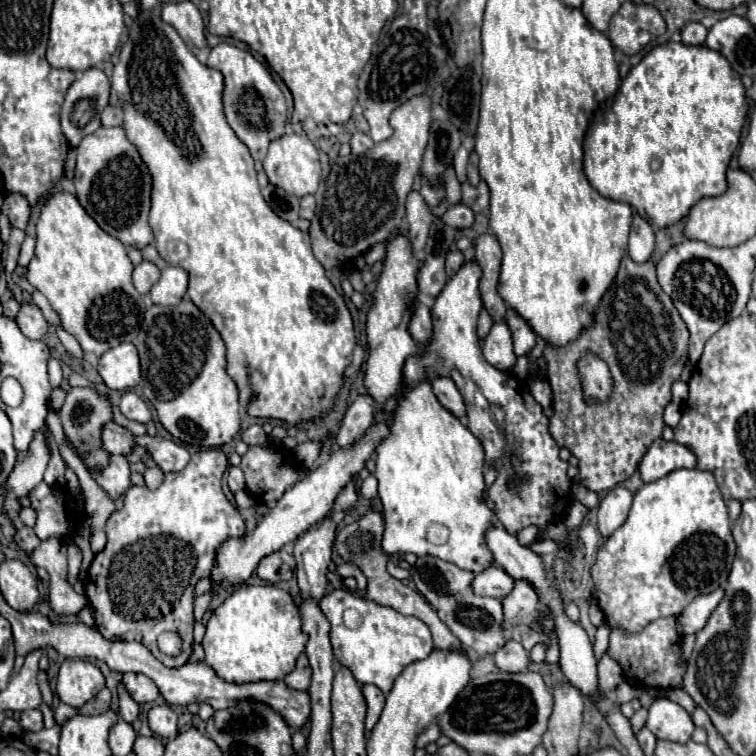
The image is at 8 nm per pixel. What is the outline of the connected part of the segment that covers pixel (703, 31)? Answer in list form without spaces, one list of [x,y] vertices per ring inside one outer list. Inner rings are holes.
[[[686,23],[682,27],[682,43],[684,45],[704,45],[708,29],[702,23]]]

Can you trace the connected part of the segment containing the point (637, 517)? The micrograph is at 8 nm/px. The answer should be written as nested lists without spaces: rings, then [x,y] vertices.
[[[676,469],[672,473],[668,473],[666,477],[662,479],[656,479],[652,483],[644,483],[636,495],[634,495],[634,503],[632,503],[632,509],[630,509],[630,515],[626,519],[626,523],[616,529],[606,541],[604,545],[598,549],[598,555],[596,555],[596,563],[592,565],[592,579],[594,579],[594,585],[596,585],[596,597],[598,597],[598,605],[606,617],[606,623],[612,627],[612,629],[624,629],[626,633],[640,633],[648,623],[660,619],[660,617],[668,617],[668,615],[674,615],[678,617],[698,595],[708,595],[712,593],[714,589],[718,587],[724,587],[726,581],[728,581],[728,575],[730,575],[730,569],[732,569],[732,561],[736,557],[736,547],[734,547],[734,539],[732,539],[732,531],[730,531],[730,519],[728,519],[728,509],[726,509],[726,503],[722,499],[722,493],[712,477],[710,471],[700,471],[700,469]]]

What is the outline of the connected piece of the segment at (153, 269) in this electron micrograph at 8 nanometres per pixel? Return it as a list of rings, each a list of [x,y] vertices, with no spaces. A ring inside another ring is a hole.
[[[142,261],[140,265],[134,267],[132,279],[134,279],[134,287],[140,293],[148,293],[150,287],[160,279],[160,269],[152,261]]]

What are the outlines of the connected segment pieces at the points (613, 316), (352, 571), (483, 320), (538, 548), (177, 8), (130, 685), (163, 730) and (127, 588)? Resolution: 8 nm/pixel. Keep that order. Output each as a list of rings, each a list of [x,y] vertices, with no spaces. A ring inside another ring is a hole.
[[[624,257],[620,263],[620,271],[612,283],[612,287],[606,291],[606,295],[600,301],[600,307],[596,311],[596,323],[586,333],[580,335],[578,341],[554,349],[546,345],[544,349],[544,361],[548,371],[548,381],[554,393],[554,415],[550,417],[550,433],[556,439],[560,447],[570,449],[572,455],[580,461],[580,483],[594,491],[610,491],[622,481],[630,479],[632,473],[638,469],[640,459],[662,435],[664,421],[662,411],[670,403],[670,387],[680,377],[686,359],[688,359],[688,327],[682,321],[680,313],[676,311],[672,299],[662,291],[656,279],[656,267],[652,261],[644,265],[636,265],[630,257]],[[588,353],[594,353],[598,359],[602,359],[610,373],[612,373],[612,393],[606,401],[590,403],[582,389],[582,379],[578,373],[578,363]]]
[[[345,563],[337,567],[336,573],[343,578],[352,576],[357,580],[358,589],[364,590],[366,588],[366,578],[357,567],[354,567],[354,565]]]
[[[482,311],[480,313],[480,319],[478,319],[478,337],[480,339],[486,339],[486,335],[490,333],[490,329],[492,329],[492,319],[490,319],[490,315],[486,313],[486,311]]]
[[[542,541],[540,545],[534,545],[534,543],[532,543],[530,549],[532,549],[536,555],[540,555],[542,561],[550,567],[552,561],[554,561],[554,557],[556,557],[556,549],[558,549],[558,545],[556,545],[554,541]]]
[[[190,1],[166,5],[162,9],[162,19],[176,27],[176,31],[186,41],[186,45],[208,47],[208,41],[206,41],[206,35],[204,35],[202,15]]]
[[[126,673],[124,677],[122,677],[122,681],[124,681],[124,687],[126,687],[126,691],[130,693],[130,697],[136,701],[136,703],[152,703],[158,695],[160,695],[160,691],[158,691],[158,687],[154,685],[154,681],[152,679],[148,679],[146,675],[138,675],[138,673]]]
[[[156,705],[148,713],[148,723],[154,735],[174,739],[178,735],[176,729],[176,713],[172,711],[170,705]]]
[[[220,448],[202,449],[192,455],[190,463],[182,471],[166,473],[164,483],[158,489],[150,491],[146,487],[130,487],[128,493],[124,493],[124,507],[110,515],[106,523],[108,543],[104,551],[94,557],[88,569],[88,579],[84,583],[88,605],[104,639],[114,641],[120,637],[136,635],[136,639],[142,637],[142,643],[146,643],[152,655],[166,667],[180,667],[188,661],[188,655],[192,651],[194,585],[198,583],[198,579],[210,575],[218,545],[226,537],[244,535],[244,519],[240,511],[222,493],[220,481],[226,467],[228,459]],[[164,631],[176,631],[182,637],[180,657],[166,657],[158,649],[156,637]]]

